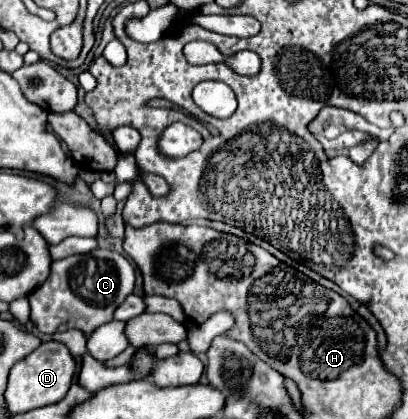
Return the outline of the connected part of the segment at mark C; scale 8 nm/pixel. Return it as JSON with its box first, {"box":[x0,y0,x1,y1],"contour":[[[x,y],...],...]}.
{"box":[28,249,134,337],"contour":[[[94,249],[84,255],[52,261],[50,277],[28,295],[30,319],[42,333],[56,333],[68,323],[68,329],[84,329],[88,337],[98,325],[112,321],[112,311],[132,293],[134,279],[134,267],[116,251]]]}

